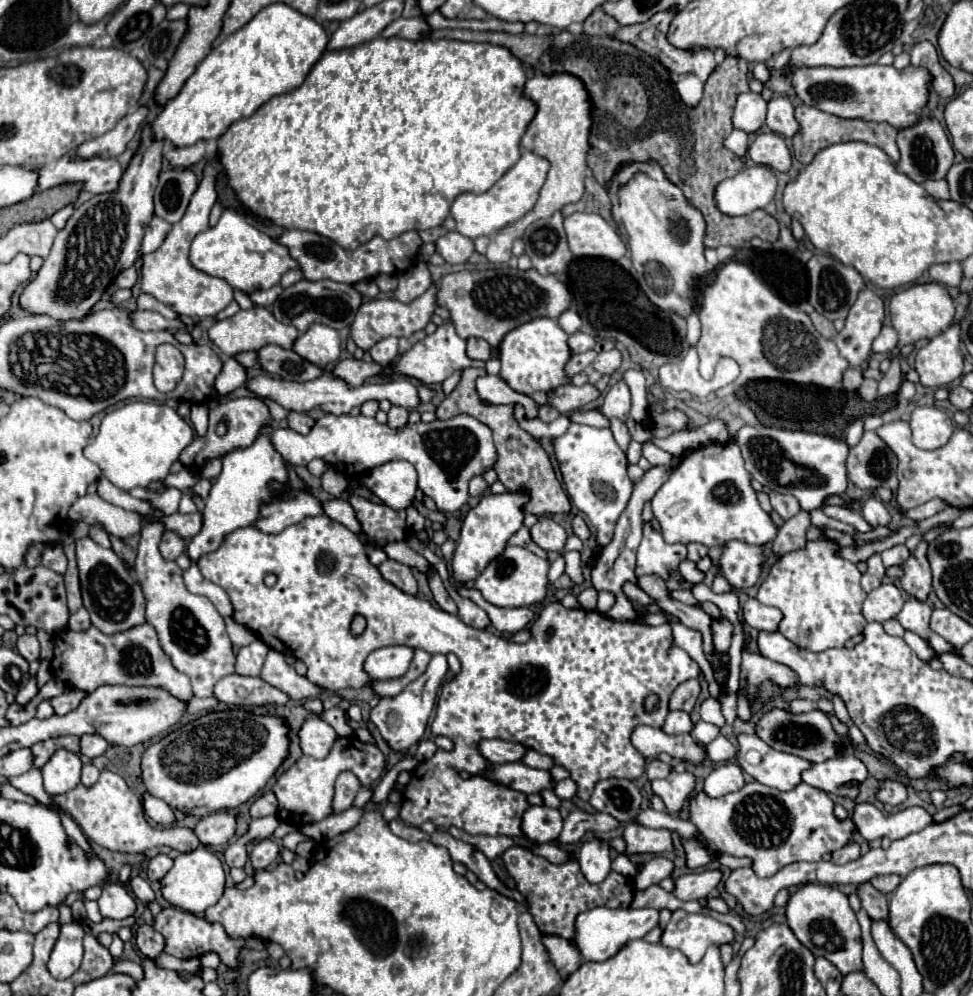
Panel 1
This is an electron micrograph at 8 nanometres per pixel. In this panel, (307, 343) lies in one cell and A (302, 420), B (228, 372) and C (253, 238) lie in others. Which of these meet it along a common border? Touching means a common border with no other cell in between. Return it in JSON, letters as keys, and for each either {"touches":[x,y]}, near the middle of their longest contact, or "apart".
{"A":"apart","B":"apart","C":"apart"}

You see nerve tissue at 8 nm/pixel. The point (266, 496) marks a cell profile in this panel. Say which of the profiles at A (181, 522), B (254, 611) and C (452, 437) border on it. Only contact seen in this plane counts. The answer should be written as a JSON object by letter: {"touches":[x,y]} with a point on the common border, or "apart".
{"A":{"touches":[200,527]},"B":{"touches":[223,540]},"C":{"touches":[275,446]}}

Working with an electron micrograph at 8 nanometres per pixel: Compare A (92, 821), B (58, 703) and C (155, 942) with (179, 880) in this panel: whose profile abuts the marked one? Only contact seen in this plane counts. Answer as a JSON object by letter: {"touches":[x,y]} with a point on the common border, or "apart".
{"A":{"touches":[189,850]},"B":"apart","C":"apart"}

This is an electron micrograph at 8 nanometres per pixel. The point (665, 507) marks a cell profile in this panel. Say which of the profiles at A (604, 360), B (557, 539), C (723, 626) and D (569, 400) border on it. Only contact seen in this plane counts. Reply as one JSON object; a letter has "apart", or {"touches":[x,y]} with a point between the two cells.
{"A":"apart","B":"apart","C":"apart","D":"apart"}

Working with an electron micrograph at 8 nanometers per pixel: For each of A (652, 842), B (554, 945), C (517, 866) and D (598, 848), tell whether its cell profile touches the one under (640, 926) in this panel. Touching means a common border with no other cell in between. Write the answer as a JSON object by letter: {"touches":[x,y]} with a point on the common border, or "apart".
{"A":"apart","B":{"touches":[577,950]},"C":{"touches":[592,908]},"D":"apart"}

